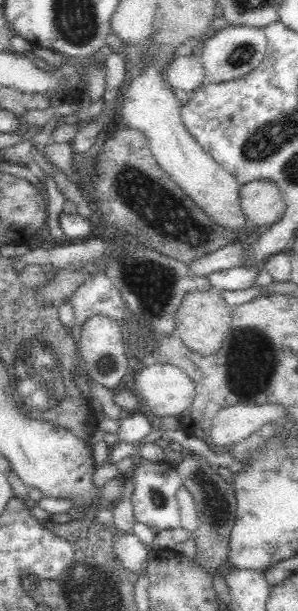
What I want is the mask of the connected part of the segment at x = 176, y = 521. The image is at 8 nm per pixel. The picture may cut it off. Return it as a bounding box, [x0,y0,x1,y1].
[131,460,183,532]

